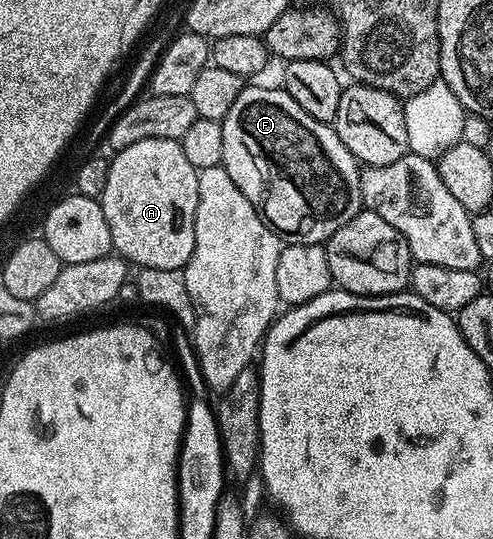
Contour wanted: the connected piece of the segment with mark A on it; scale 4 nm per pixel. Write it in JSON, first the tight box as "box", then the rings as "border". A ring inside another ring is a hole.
{"box":[100,139,199,270],"border":[[[140,139],[140,143],[132,143],[132,147],[119,149],[113,156],[109,158],[108,183],[104,183],[100,198],[104,219],[108,219],[108,231],[112,231],[113,252],[131,266],[136,265],[139,270],[185,269],[188,259],[192,259],[196,243],[199,170],[194,169],[192,163],[188,163],[188,155],[184,155],[181,140]]]}

